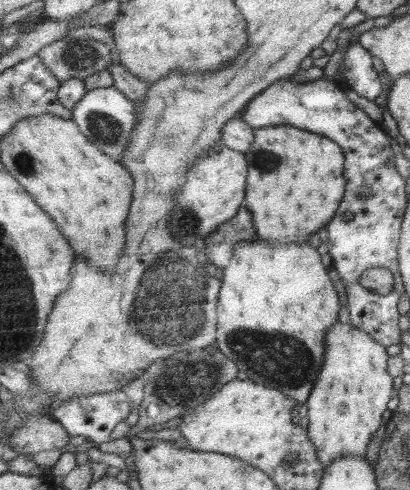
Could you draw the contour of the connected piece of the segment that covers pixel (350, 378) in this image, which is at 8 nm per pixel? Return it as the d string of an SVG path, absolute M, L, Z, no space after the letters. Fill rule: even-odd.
M340 321L330 325L324 333L324 354L315 383L307 398L306 418L307 437L314 445L316 458L322 467L341 456L358 455L364 457L366 445L387 411L386 402L390 400L392 378L387 373L386 363L389 355L385 347L370 340L369 336L355 326Z

